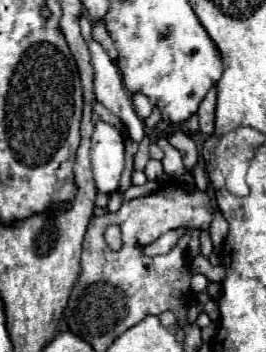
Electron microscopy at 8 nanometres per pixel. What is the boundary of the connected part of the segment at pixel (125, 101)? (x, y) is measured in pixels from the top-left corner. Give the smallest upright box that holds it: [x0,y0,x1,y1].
[80,16,144,142]

